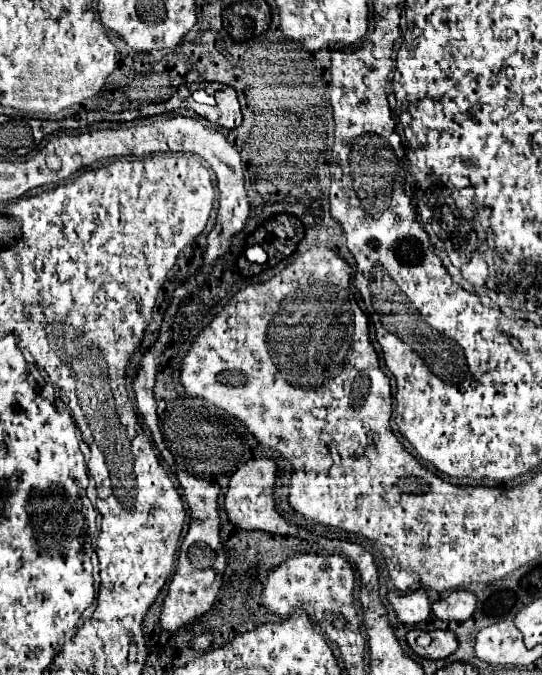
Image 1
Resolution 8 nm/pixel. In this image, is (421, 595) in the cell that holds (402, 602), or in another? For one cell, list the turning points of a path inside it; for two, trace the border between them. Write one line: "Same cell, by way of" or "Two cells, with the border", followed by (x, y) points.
Same cell, by way of (411, 603)

